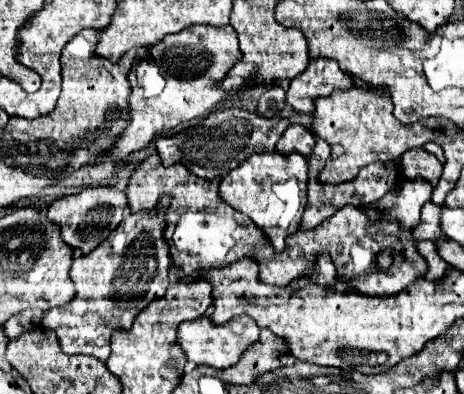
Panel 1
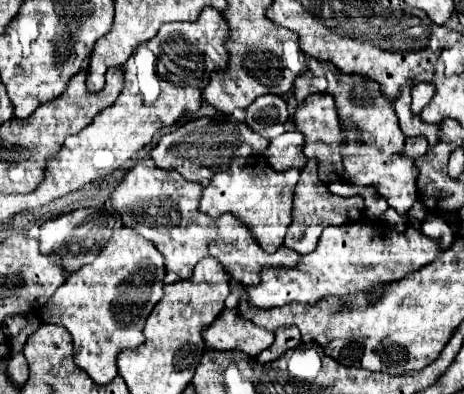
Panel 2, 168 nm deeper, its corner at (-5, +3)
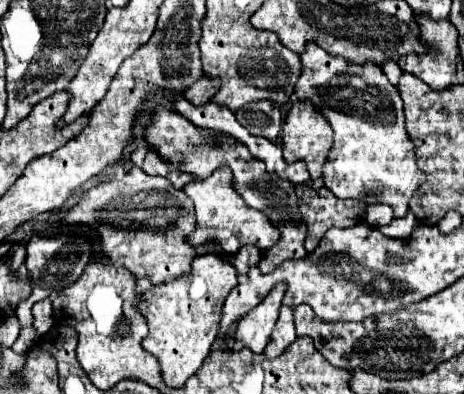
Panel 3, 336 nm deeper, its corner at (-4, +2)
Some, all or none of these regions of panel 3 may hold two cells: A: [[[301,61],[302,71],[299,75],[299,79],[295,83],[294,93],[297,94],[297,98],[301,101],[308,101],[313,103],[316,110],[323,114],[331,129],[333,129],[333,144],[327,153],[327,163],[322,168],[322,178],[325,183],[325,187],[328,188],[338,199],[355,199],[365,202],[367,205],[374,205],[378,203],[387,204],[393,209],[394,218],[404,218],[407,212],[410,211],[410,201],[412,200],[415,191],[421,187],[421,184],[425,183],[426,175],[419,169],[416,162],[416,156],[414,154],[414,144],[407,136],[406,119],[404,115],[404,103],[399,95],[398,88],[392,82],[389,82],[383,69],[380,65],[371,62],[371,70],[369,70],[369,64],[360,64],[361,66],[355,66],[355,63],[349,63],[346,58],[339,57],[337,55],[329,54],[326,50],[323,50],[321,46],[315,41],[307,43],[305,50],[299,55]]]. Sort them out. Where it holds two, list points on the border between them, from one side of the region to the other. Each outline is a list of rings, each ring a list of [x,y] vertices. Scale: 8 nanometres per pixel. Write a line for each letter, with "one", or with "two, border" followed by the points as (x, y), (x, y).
A: one

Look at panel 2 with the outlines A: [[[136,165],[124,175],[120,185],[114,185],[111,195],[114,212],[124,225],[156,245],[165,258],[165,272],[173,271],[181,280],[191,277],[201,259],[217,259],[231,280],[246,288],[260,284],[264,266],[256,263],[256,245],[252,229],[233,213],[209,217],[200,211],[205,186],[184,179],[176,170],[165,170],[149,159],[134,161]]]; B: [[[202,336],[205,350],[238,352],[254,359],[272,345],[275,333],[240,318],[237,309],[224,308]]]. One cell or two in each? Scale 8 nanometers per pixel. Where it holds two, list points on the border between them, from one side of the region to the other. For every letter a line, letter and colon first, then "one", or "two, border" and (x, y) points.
A: one
B: one

